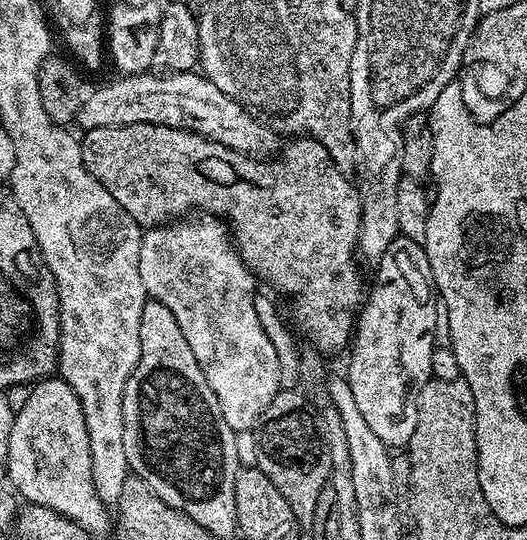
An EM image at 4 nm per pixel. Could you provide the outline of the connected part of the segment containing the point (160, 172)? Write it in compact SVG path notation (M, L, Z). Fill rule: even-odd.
M133 123L86 130L79 146L89 175L93 175L93 179L97 179L97 183L101 183L101 187L133 215L139 226L166 225L192 211L213 213L222 219L249 272L254 273L262 284L264 281L287 296L291 317L307 340L306 344L320 355L342 354L353 336L357 310L365 293L365 281L363 285L355 266L361 227L359 191L352 178L329 159L329 153L321 143L306 135L288 141L291 142L288 145L286 142L274 159L260 159L247 157L188 129Z

